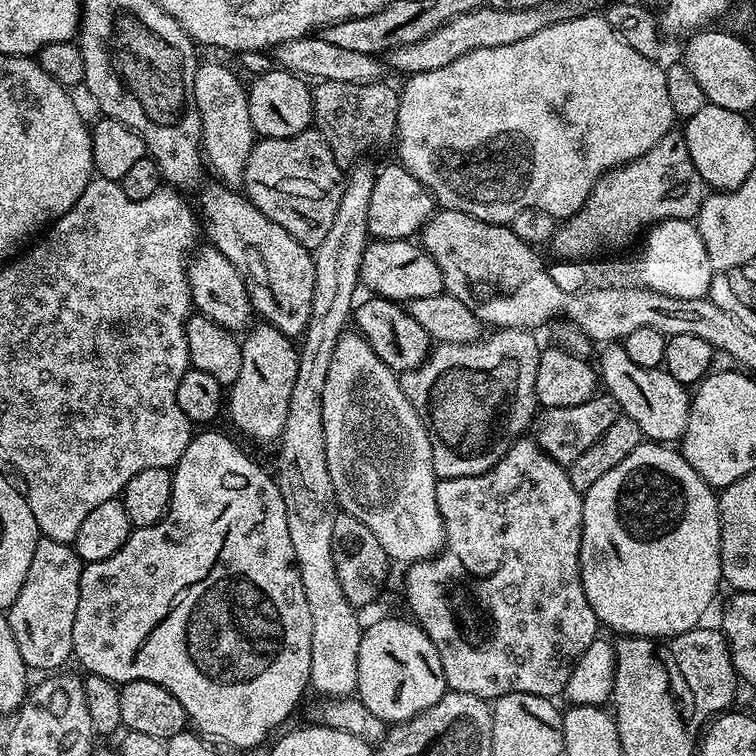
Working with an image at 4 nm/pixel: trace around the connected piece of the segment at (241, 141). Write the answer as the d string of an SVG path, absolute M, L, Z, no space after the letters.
M201 63L194 74L194 102L200 115L202 156L207 167L212 168L225 185L241 183L252 145L258 137L250 122L250 106L245 81L240 81L224 64Z

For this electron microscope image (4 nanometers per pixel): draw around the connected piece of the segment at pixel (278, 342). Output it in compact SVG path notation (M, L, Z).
M270 323L258 324L249 327L243 337L240 346L242 370L238 370L238 378L227 393L226 412L232 415L233 426L242 435L260 444L275 445L286 426L286 412L290 410L294 378L298 378L300 354L293 337L282 334L282 330Z

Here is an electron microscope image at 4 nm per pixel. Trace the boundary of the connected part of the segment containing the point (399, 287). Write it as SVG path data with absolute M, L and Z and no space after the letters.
M373 239L364 251L360 279L363 287L366 286L372 291L369 293L397 302L407 302L414 298L430 298L430 294L444 291L442 270L438 270L438 262L434 262L434 258L430 258L427 250L411 239Z

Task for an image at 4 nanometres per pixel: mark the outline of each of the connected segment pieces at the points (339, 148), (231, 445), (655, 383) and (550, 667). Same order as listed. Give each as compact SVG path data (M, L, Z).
M321 80L312 88L312 122L315 131L326 138L334 162L345 170L361 163L371 148L391 145L396 138L400 93L394 87L377 82L355 84L354 82L330 82Z
M200 430L193 435L191 442L186 446L186 450L182 454L182 458L176 463L176 467L172 472L172 493L170 494L170 506L168 512L163 516L157 524L151 524L145 528L138 528L132 531L128 536L128 541L119 548L114 554L110 554L110 558L106 558L102 562L94 562L93 564L84 564L80 570L80 589L78 590L78 614L74 614L74 642L72 643L72 655L75 663L80 663L85 673L101 676L112 681L117 686L123 686L134 682L135 680L145 680L146 682L154 682L160 684L166 690L170 690L170 694L174 694L174 698L178 698L178 702L182 702L184 707L184 715L189 721L192 720L197 724L195 727L199 729L205 737L213 738L217 736L220 740L225 740L228 744L233 744L236 748L256 748L292 711L296 708L296 703L304 696L304 691L309 691L311 678L311 616L309 603L306 602L305 591L302 586L302 578L300 571L296 565L294 558L294 545L290 542L290 526L286 526L286 502L282 502L282 494L280 488L276 485L273 473L268 472L256 460L251 460L234 441L228 436L223 436L220 432L208 432L212 430Z
M612 342L600 356L598 376L606 392L618 402L621 413L638 422L641 437L652 442L676 442L684 435L688 421L690 392L678 378L670 378L663 367L637 366L627 356L623 343Z
M521 438L510 446L510 450L490 470L466 478L437 479L436 501L444 523L444 547L431 560L418 560L407 565L404 576L404 592L408 595L408 606L415 623L428 635L430 642L442 658L442 674L449 689L454 692L474 694L478 698L494 702L506 694L534 694L556 698L563 693L570 678L570 670L578 658L598 638L598 621L590 602L586 602L586 590L582 590L580 577L580 543L582 542L582 510L584 498L574 490L568 477L567 467L552 460L532 438Z

